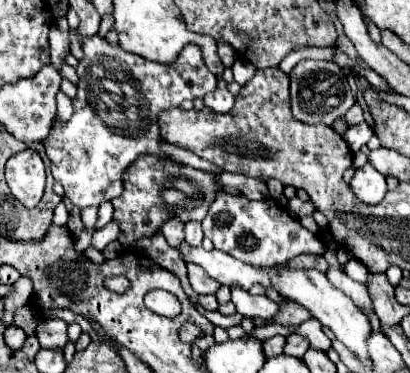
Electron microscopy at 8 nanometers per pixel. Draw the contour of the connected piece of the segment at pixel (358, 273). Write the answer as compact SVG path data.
M351 259L345 264L344 270L353 280L367 284L368 270L361 262L358 262L358 260Z

